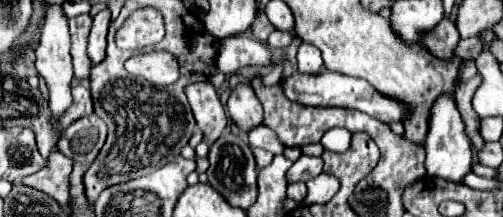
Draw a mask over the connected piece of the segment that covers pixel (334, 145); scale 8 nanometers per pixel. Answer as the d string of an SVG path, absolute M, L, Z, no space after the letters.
M341 127L329 129L321 139L321 145L329 151L347 151L349 143L351 143L351 133Z

